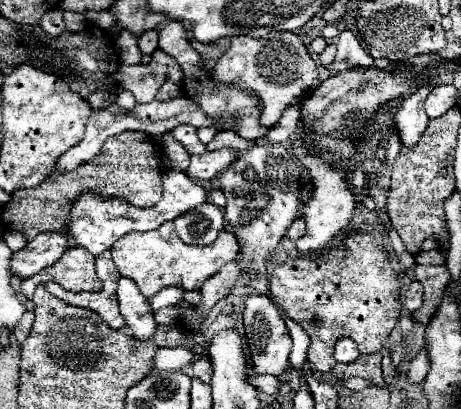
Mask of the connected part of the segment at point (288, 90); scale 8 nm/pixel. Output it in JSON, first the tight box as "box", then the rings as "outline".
{"box":[214,32,318,128],"outline":[[[270,32],[266,38],[248,38],[236,36],[230,40],[230,48],[214,66],[214,80],[236,84],[250,92],[256,92],[264,104],[264,112],[260,116],[260,124],[272,128],[282,110],[292,104],[300,94],[306,96],[312,84],[318,84],[318,70],[314,60],[310,58],[302,40],[292,32]]]}

